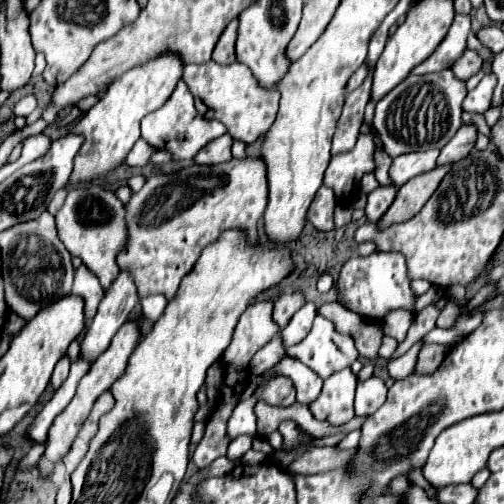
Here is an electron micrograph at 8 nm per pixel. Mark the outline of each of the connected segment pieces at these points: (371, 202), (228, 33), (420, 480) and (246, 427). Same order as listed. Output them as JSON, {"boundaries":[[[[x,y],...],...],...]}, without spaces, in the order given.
{"boundaries":[[[[379,185],[377,189],[373,189],[369,195],[367,195],[367,207],[365,207],[365,215],[371,219],[371,221],[379,221],[381,215],[389,209],[389,205],[393,203],[395,199],[395,193],[397,193],[397,187],[395,185]]],[[[233,19],[223,35],[219,37],[219,43],[213,51],[213,61],[219,65],[231,65],[237,61],[235,57],[235,39],[237,39],[237,19]]],[[[414,468],[409,473],[409,479],[413,484],[422,487],[431,499],[436,500],[436,491],[433,486],[424,478],[421,469]]],[[[249,397],[241,403],[237,403],[237,407],[233,409],[229,421],[227,421],[227,433],[231,439],[239,437],[239,435],[257,435],[255,431],[255,413],[253,413],[253,405],[257,403],[255,397]]]]}

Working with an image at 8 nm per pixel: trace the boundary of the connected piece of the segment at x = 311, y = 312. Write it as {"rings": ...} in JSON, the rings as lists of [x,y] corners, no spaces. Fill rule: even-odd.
{"rings":[[[305,303],[289,321],[289,325],[281,331],[283,337],[283,347],[289,349],[291,345],[297,345],[299,341],[303,341],[307,337],[307,333],[311,331],[313,319],[317,315],[317,307],[315,303]]]}

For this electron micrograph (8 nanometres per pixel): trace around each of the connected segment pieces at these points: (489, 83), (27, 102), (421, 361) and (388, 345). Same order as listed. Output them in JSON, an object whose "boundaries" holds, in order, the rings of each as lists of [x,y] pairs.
{"boundaries":[[[[493,73],[485,75],[479,85],[467,93],[465,101],[463,101],[463,109],[469,113],[485,113],[491,107],[491,97],[493,97],[493,89],[497,85],[497,77]]],[[[25,95],[17,105],[15,105],[15,115],[31,115],[31,111],[37,107],[37,97],[35,95]]],[[[423,345],[415,363],[413,373],[417,375],[429,375],[433,371],[439,369],[439,365],[443,363],[447,355],[447,347],[445,345]]],[[[385,335],[379,349],[379,356],[384,359],[389,359],[397,349],[398,345],[399,341],[397,341],[397,339],[393,339],[393,337],[387,337],[387,335]]]]}

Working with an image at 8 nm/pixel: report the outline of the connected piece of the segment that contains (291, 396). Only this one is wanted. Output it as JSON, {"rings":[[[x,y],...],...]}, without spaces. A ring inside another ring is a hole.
{"rings":[[[275,377],[267,385],[259,385],[253,395],[267,401],[269,405],[287,407],[287,405],[295,403],[297,391],[295,391],[295,385],[293,385],[293,381],[289,377]]]}

